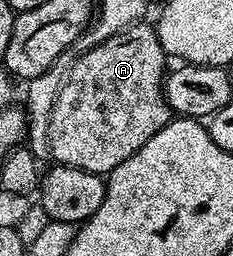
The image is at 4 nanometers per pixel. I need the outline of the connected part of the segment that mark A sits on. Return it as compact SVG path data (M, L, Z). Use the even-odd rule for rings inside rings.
M136 22L124 28L102 44L81 52L77 56L78 60L69 64L48 121L47 143L55 164L109 176L110 171L120 165L120 161L128 161L128 157L132 157L140 145L152 141L152 137L156 137L156 133L160 133L160 129L170 122L172 112L164 86L168 74L168 56L160 45L157 30L147 23Z

